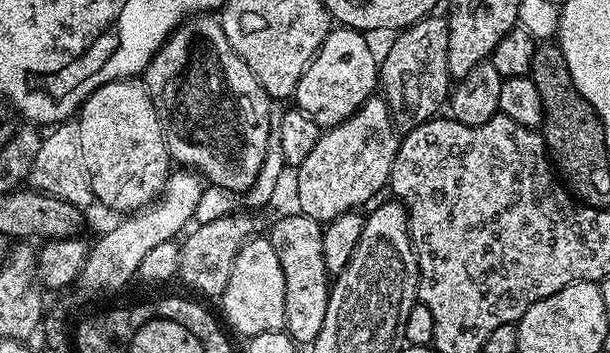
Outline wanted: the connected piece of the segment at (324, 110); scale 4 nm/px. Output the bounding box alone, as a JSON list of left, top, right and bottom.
[293,25,379,129]

